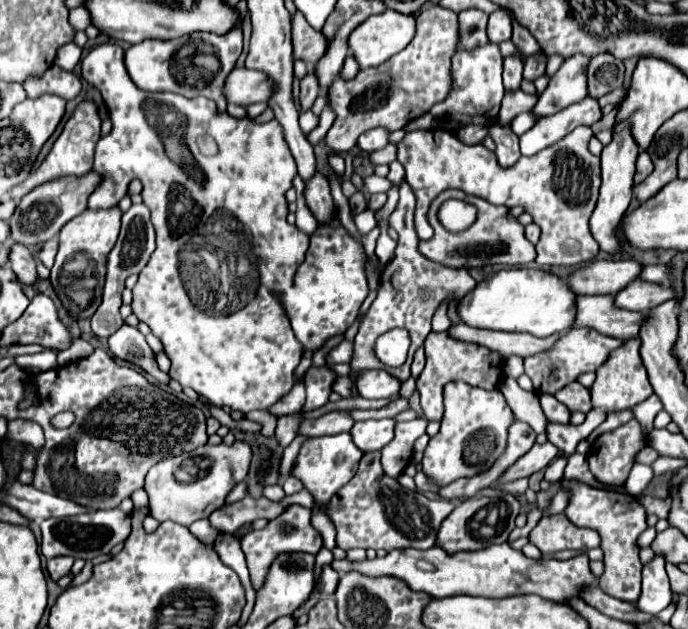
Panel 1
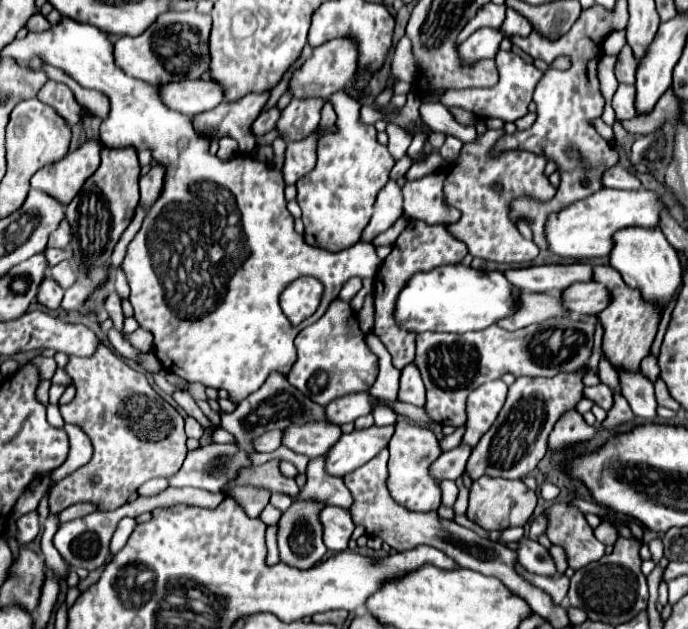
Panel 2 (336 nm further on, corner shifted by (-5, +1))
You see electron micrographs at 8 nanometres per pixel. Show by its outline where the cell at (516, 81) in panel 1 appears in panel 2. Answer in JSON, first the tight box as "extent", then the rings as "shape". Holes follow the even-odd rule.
{"extent":[502,10,532,38],"shape":[[[508,10],[508,12],[506,12],[506,20],[504,20],[504,24],[502,24],[502,32],[504,32],[508,38],[512,38],[512,36],[522,36],[522,38],[526,38],[526,36],[530,36],[532,26],[530,26],[530,22],[528,22],[524,16],[520,16],[520,14],[514,12],[514,10]]]}

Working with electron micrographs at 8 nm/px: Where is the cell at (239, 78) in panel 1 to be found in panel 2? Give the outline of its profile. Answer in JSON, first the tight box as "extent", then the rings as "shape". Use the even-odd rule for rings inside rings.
{"extent":[160,78,226,116],"shape":[[[212,78],[170,82],[166,86],[160,86],[160,96],[166,106],[170,106],[170,110],[186,116],[196,116],[212,110],[226,98],[224,88]]]}

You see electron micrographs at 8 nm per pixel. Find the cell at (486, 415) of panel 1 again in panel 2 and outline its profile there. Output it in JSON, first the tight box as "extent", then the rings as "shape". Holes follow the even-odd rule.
{"extent":[462,380,508,448],"shape":[[[494,380],[494,382],[482,384],[478,390],[474,390],[468,396],[468,402],[466,402],[468,418],[464,424],[466,432],[462,436],[462,444],[476,448],[480,438],[490,430],[490,426],[498,418],[498,412],[502,410],[506,400],[506,392],[508,392],[508,386],[502,380]]]}

